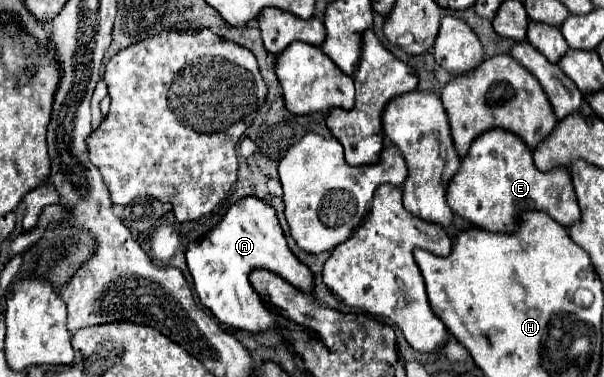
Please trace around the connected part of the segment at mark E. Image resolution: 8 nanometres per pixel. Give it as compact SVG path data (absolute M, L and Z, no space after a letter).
M487 130L473 140L457 174L449 182L447 204L455 214L489 232L515 230L517 214L523 210L543 210L565 228L575 224L581 216L569 170L537 170L529 146L509 134L509 130Z

